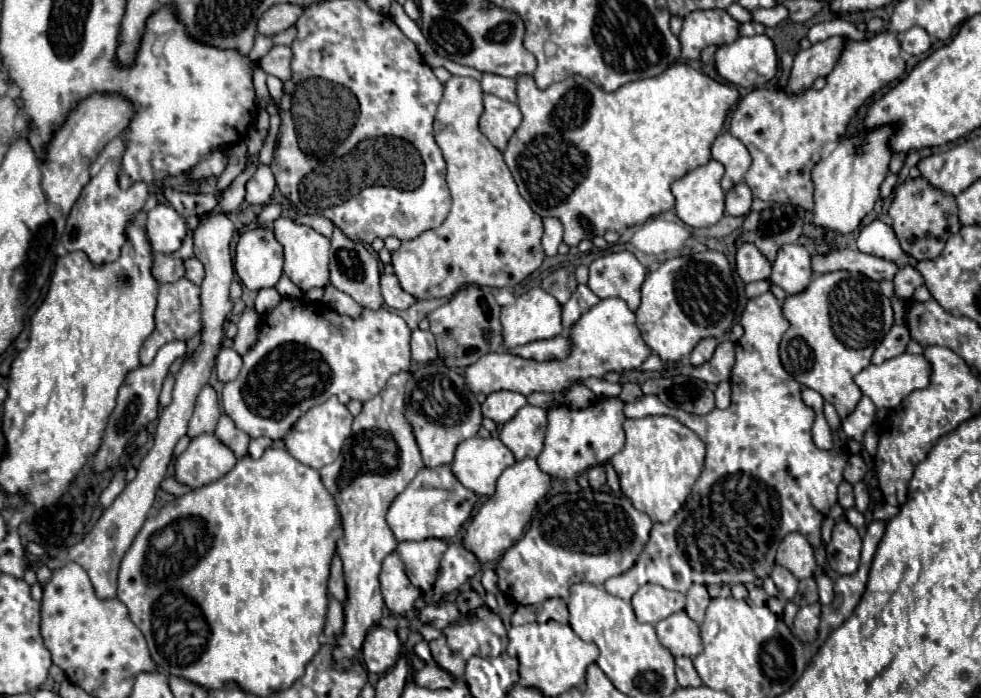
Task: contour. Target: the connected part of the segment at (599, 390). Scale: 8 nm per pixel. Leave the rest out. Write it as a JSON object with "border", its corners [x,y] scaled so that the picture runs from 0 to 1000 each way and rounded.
{"border":[[[600,542],[594,547],[609,570],[629,570],[633,564],[633,550],[623,550],[619,544]]]}

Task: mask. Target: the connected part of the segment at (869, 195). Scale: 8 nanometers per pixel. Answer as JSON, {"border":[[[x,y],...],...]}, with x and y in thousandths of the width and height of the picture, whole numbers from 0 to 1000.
{"border":[[[900,178],[892,186],[876,186],[874,192],[857,201],[853,212],[835,229],[829,241],[829,264],[831,264],[831,298],[829,318],[837,327],[845,327],[855,335],[863,335],[876,327],[878,315],[890,301],[896,287],[898,261],[906,249],[906,232],[910,215],[906,209],[906,198],[910,195],[912,181]]]}

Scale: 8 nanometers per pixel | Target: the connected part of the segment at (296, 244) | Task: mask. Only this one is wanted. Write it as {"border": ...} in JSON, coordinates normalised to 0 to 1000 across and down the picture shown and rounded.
{"border":[[[284,309],[280,318],[280,338],[291,361],[288,390],[301,404],[309,418],[315,413],[331,413],[335,407],[335,341],[321,332],[317,324],[303,321],[299,312]]]}

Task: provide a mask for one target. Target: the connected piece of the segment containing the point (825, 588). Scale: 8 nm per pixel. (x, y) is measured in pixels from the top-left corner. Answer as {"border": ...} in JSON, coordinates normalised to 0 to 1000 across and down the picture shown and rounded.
{"border":[[[837,822],[833,828],[833,840],[835,840],[837,865],[845,865],[845,860],[849,860],[849,831],[843,822]]]}

